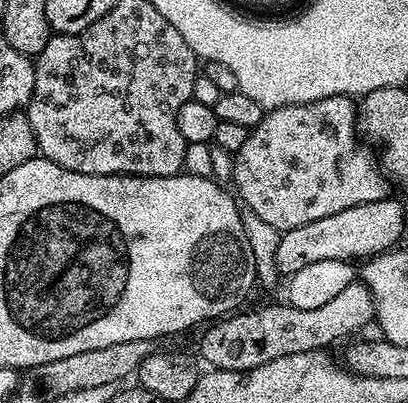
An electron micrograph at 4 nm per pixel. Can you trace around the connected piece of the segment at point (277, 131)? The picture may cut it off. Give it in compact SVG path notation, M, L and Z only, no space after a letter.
M329 95L325 99L288 103L280 109L264 112L261 121L249 129L241 151L234 154L235 166L231 169L235 176L234 192L249 212L257 215L257 219L265 219L269 227L280 231L317 223L317 219L337 215L337 211L345 211L345 207L379 201L388 196L388 178L376 154L374 157L370 153L372 150L366 144L359 145L358 140L357 105L350 97Z

